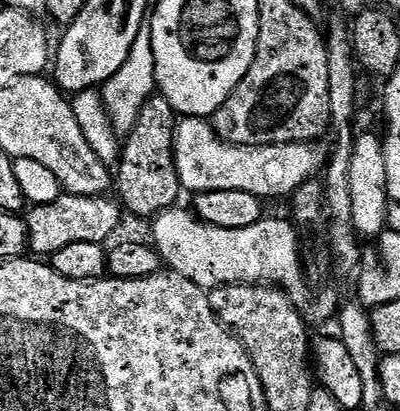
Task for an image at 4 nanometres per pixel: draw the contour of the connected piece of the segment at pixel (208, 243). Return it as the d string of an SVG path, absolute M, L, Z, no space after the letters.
M168 209L154 216L151 235L155 238L153 247L159 252L162 262L170 270L181 273L204 289L215 285L243 283L243 275L247 275L247 251L243 251L243 243L247 243L249 226L242 229L225 229L212 223L205 223L190 210Z

